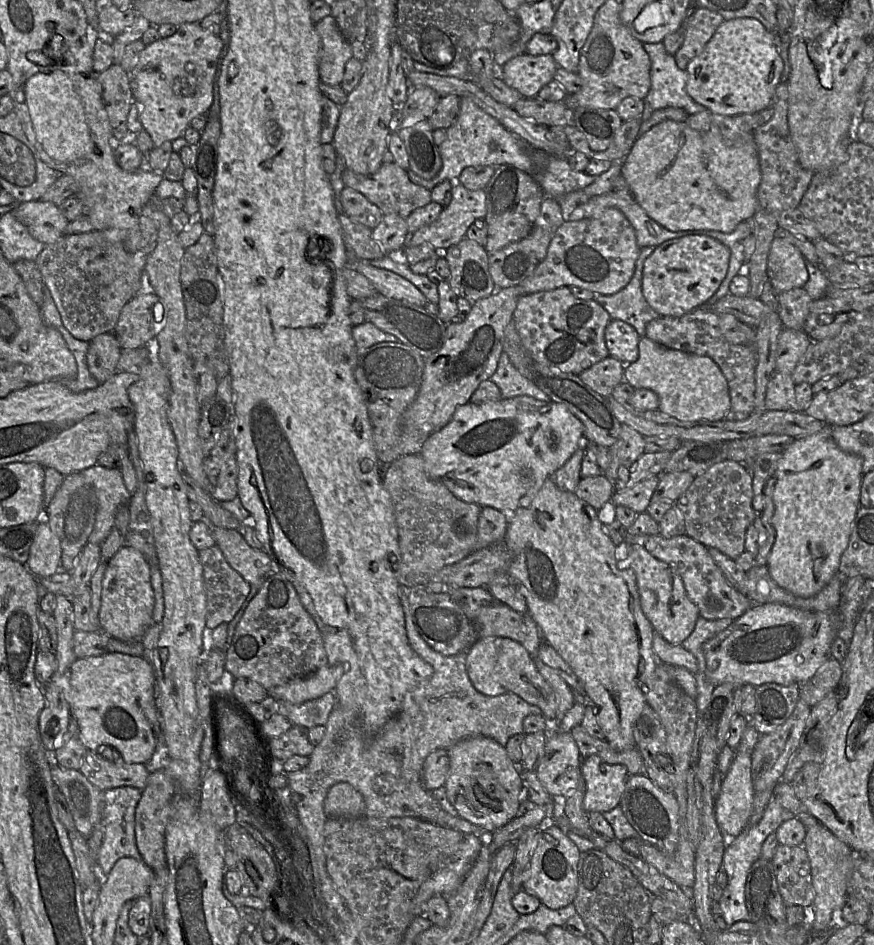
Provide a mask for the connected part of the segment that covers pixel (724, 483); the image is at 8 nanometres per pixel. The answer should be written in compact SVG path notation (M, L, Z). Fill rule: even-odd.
M725 460L696 477L674 506L684 518L687 535L736 560L745 551L746 531L755 520L752 500L751 473L741 463Z

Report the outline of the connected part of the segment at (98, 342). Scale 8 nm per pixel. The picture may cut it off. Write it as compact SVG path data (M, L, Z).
M113 333L100 334L88 343L88 369L98 383L103 384L117 373L122 347Z

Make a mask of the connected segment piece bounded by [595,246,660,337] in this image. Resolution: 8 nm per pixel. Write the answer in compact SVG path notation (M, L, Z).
M653 246L641 248L634 274L623 289L611 295L595 294L595 301L609 313L611 319L630 324L640 337L645 336L646 325L660 317L648 304L642 293L643 265L655 248Z

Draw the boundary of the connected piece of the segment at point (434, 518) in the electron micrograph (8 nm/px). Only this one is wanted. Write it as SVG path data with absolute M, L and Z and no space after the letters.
M420 454L401 456L392 463L381 465L384 487L391 496L394 505L395 521L398 530L400 564L397 579L401 585L410 588L428 584L430 578L443 567L455 564L475 551L478 531L478 519L482 507L457 498L444 484L431 479L424 467Z

